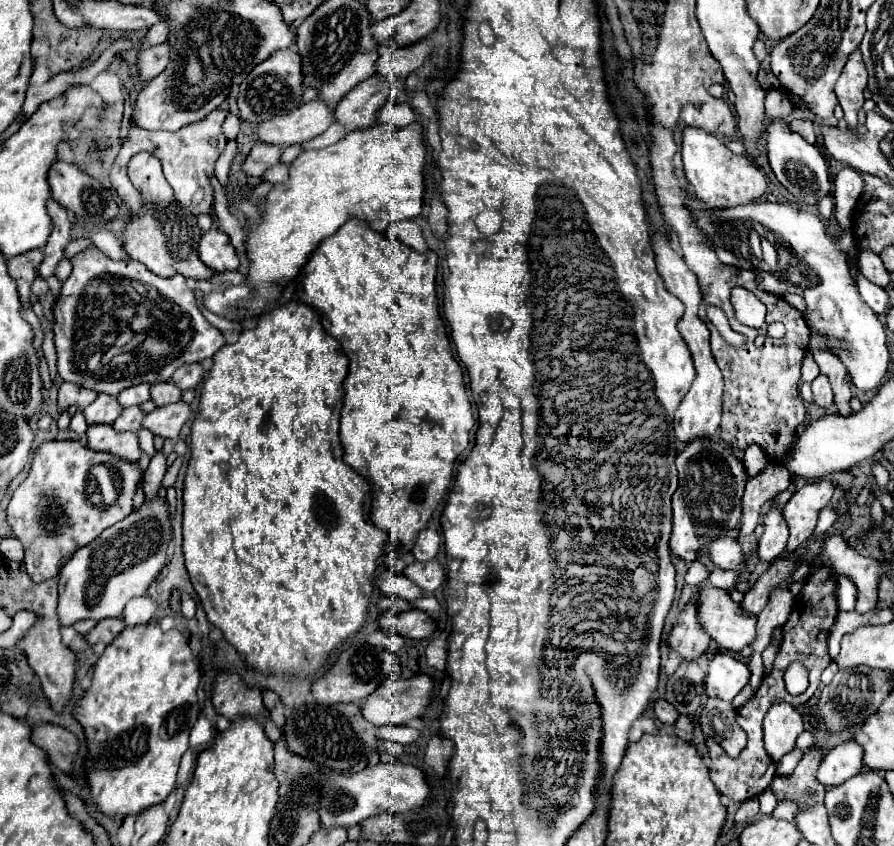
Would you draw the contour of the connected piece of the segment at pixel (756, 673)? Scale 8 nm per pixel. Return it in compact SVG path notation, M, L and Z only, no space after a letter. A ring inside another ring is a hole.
M776 587L774 593L768 599L768 605L762 609L762 613L758 615L758 623L756 623L756 641L752 641L752 655L748 659L748 667L752 669L752 677L748 681L748 685L734 697L732 705L734 709L740 709L740 705L744 705L748 701L748 697L752 697L752 693L760 687L762 683L762 675L764 675L764 663L762 663L762 651L770 645L772 639L772 631L776 627L782 627L792 611L792 603L794 603L794 595L788 589L780 589Z

